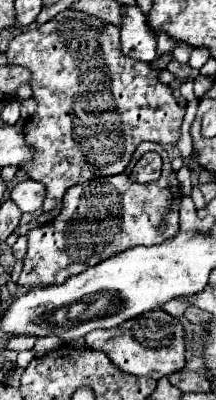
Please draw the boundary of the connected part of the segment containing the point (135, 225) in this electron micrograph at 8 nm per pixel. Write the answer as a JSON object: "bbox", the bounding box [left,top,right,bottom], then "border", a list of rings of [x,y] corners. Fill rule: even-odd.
{"bbox":[18,143,182,287],"border":[[[140,143],[128,173],[112,175],[112,177],[96,177],[86,183],[78,183],[64,193],[62,211],[60,215],[42,227],[36,227],[28,233],[28,253],[24,259],[24,269],[18,279],[24,287],[46,287],[46,285],[60,285],[68,277],[86,271],[88,267],[98,265],[100,261],[118,255],[136,245],[158,245],[166,239],[178,235],[178,199],[182,199],[176,175],[170,169],[170,161],[162,145],[158,143]],[[148,151],[156,151],[164,159],[164,179],[174,177],[174,211],[158,211],[162,205],[164,193],[152,193],[148,185],[140,185],[130,181],[130,167]],[[166,219],[166,231],[160,233],[158,225]]]}

